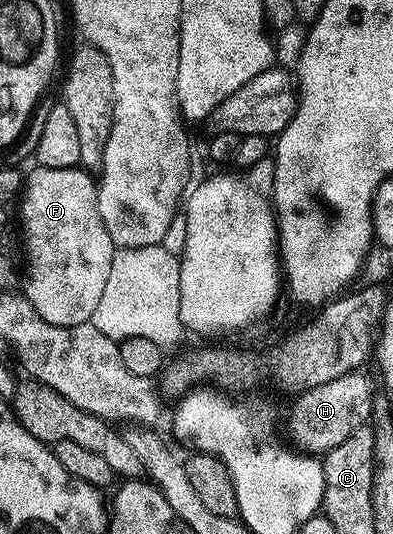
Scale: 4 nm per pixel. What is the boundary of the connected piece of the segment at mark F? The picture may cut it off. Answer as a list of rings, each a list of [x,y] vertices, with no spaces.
[[[38,167],[35,170],[31,177],[25,178],[24,192],[20,197],[20,233],[26,236],[27,257],[24,261],[30,264],[30,282],[26,285],[24,297],[32,303],[40,319],[48,319],[48,323],[60,327],[84,325],[93,318],[96,306],[104,296],[116,248],[108,235],[108,227],[104,227],[104,219],[100,219],[98,186],[95,178],[90,178],[86,174],[89,172],[82,167]]]

